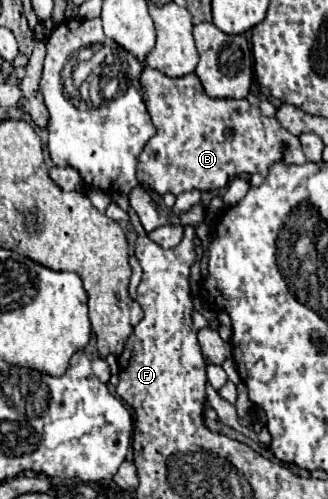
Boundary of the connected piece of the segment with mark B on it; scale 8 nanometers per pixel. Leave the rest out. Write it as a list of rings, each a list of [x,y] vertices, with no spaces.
[[[146,67],[140,77],[144,85],[144,103],[156,127],[156,135],[146,143],[138,157],[138,181],[152,187],[156,193],[174,193],[184,191],[210,191],[222,189],[230,183],[232,177],[242,173],[268,173],[268,167],[284,161],[304,165],[306,157],[302,153],[300,141],[296,135],[286,131],[276,117],[266,117],[256,105],[250,105],[246,99],[212,99],[200,87],[200,79],[190,73],[184,77],[166,77],[164,73]]]

